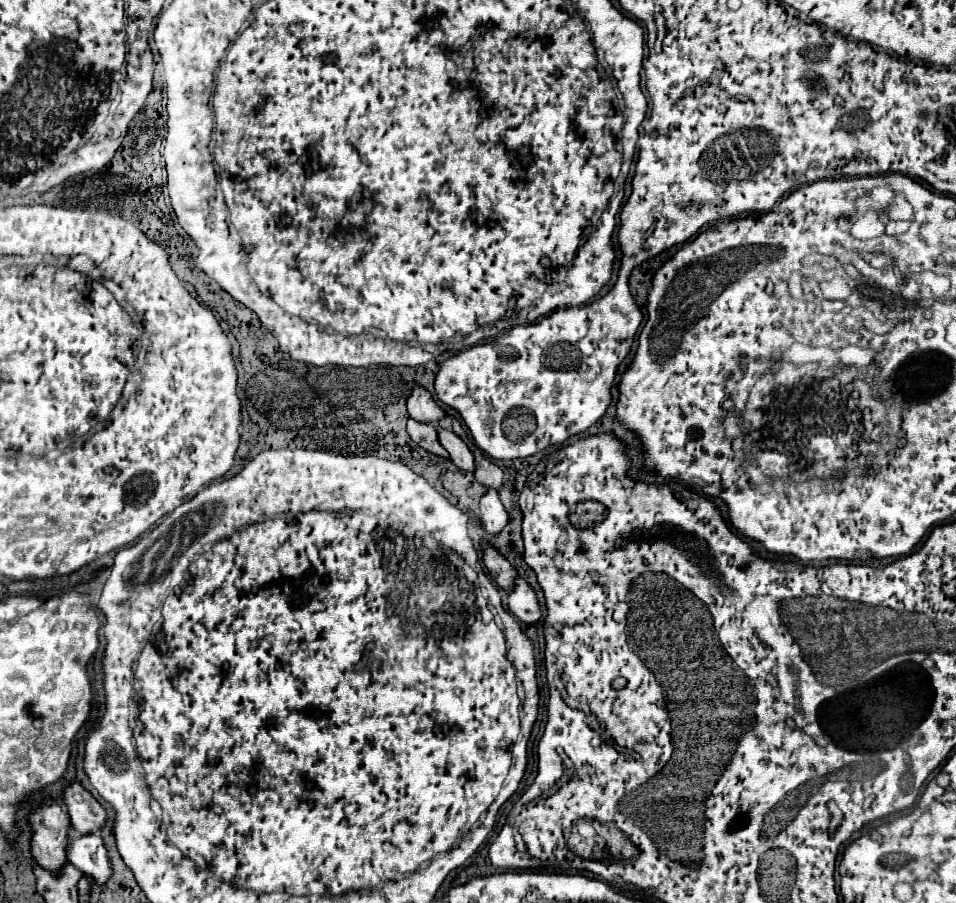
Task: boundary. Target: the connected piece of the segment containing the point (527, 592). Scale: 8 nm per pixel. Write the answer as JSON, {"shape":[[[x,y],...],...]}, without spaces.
{"shape":[[[519,576],[515,578],[515,588],[509,592],[509,610],[525,624],[535,624],[541,618],[533,588]]]}

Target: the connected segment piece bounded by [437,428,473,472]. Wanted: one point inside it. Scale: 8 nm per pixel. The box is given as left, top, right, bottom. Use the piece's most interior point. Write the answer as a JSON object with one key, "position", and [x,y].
{"position":[461,456]}

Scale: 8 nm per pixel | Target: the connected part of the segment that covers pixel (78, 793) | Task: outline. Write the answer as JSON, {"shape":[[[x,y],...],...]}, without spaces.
{"shape":[[[71,782],[65,788],[63,802],[65,802],[69,818],[71,818],[71,828],[77,834],[95,832],[103,826],[105,816],[107,816],[105,810],[99,806],[99,802],[79,782]]]}

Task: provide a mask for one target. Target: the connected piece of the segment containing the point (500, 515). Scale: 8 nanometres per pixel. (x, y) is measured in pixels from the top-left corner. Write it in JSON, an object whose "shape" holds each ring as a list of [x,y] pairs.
{"shape":[[[487,488],[487,492],[479,500],[479,516],[487,534],[499,534],[509,522],[509,514],[493,488]]]}

